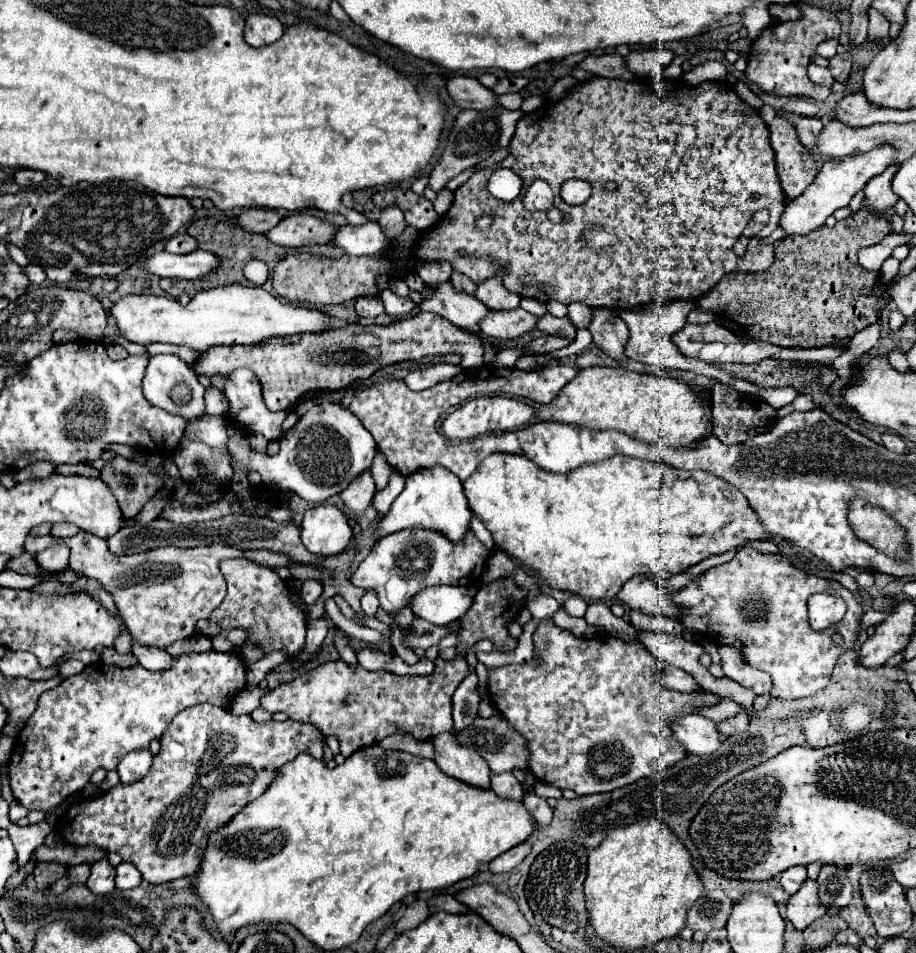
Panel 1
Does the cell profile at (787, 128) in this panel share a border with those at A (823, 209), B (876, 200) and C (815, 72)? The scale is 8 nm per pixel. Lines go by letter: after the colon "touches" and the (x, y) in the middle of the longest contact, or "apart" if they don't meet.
A: touches (805, 188)
B: apart
C: apart

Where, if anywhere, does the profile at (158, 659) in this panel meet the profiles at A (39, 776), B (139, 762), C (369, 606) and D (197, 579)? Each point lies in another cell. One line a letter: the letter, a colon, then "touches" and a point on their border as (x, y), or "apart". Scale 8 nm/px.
A: touches (156, 670)
B: apart
C: apart
D: touches (146, 644)

